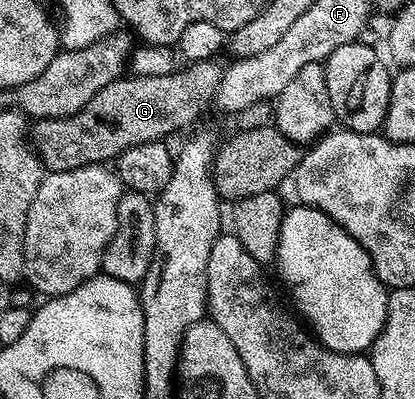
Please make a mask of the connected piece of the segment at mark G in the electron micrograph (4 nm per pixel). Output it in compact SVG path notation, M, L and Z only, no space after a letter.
M219 57L205 59L203 62L189 63L187 69L174 69L169 75L135 75L130 74L128 77L122 77L111 81L111 85L103 85L103 89L99 89L99 93L95 93L95 97L91 97L91 101L87 101L87 105L83 105L83 109L79 109L79 113L71 113L67 117L59 117L58 119L39 119L35 123L35 150L41 159L42 168L46 172L50 171L66 171L67 169L79 169L86 167L92 163L98 165L108 164L110 161L116 160L118 155L123 154L127 149L131 149L135 145L143 145L144 143L156 143L158 141L168 140L168 135L173 135L191 123L195 122L215 100L215 95L221 83L221 79L225 73L226 64Z

